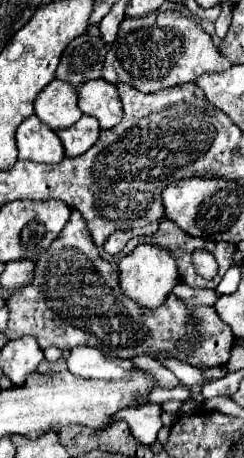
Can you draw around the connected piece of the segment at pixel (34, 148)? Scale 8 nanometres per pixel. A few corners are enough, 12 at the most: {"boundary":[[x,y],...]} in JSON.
{"boundary":[[37,116],[17,130],[21,160],[57,164],[65,158],[55,130]]}

